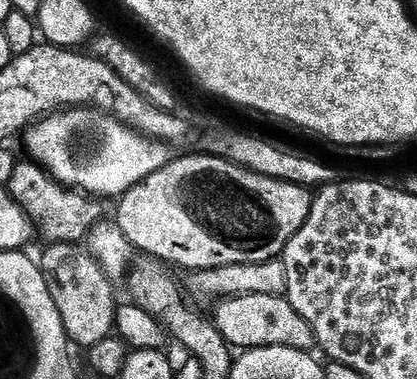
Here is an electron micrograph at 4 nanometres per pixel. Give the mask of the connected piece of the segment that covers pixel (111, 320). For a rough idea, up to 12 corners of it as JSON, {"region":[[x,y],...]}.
{"region":[[88,248],[39,257],[65,334],[88,347],[115,329],[114,282]]}

